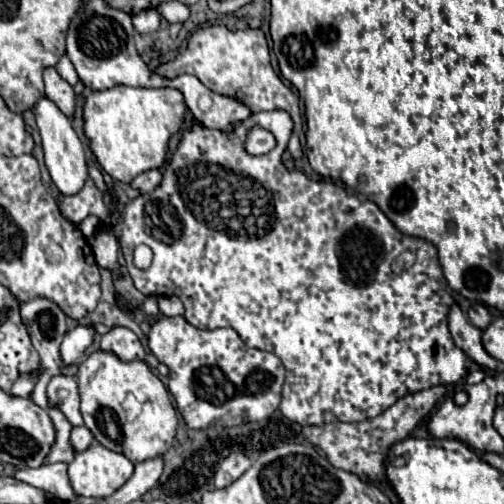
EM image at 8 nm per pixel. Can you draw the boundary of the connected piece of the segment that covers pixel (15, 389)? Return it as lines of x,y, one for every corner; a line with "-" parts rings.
35,369
35,371
29,371
29,373
21,373
19,379
11,387
11,395
29,397
33,387
35,387
35,383
39,381
39,375
41,375
41,369

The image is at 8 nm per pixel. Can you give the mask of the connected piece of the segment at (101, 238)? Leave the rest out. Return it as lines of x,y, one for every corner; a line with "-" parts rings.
101,231
101,233
95,233
91,239
91,249
95,253
95,261
99,267
105,267
105,269
117,269
117,239
113,233
109,231

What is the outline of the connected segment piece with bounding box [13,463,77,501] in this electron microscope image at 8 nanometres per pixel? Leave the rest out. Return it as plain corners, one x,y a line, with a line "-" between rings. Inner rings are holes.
53,463
53,465
41,465
39,469
21,469
13,475
17,481
29,483
37,489
43,489
45,493
51,493
63,501
71,501
77,495
73,493
73,487
69,485
67,467
65,463

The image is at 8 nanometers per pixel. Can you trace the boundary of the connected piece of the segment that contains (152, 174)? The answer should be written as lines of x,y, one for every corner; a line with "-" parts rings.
149,169
145,173
139,173
129,185
141,193
147,193
147,191
153,191
157,185
161,183
161,171
159,169

